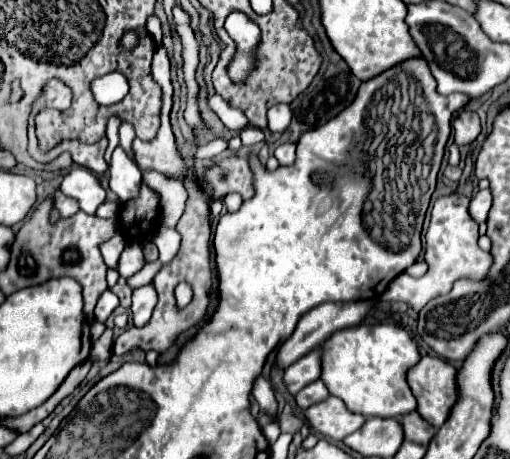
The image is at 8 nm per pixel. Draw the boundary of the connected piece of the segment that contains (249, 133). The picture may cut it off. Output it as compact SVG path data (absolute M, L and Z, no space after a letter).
M247 126L240 130L240 138L242 138L244 146L252 146L252 144L258 144L264 140L264 132L254 126Z

